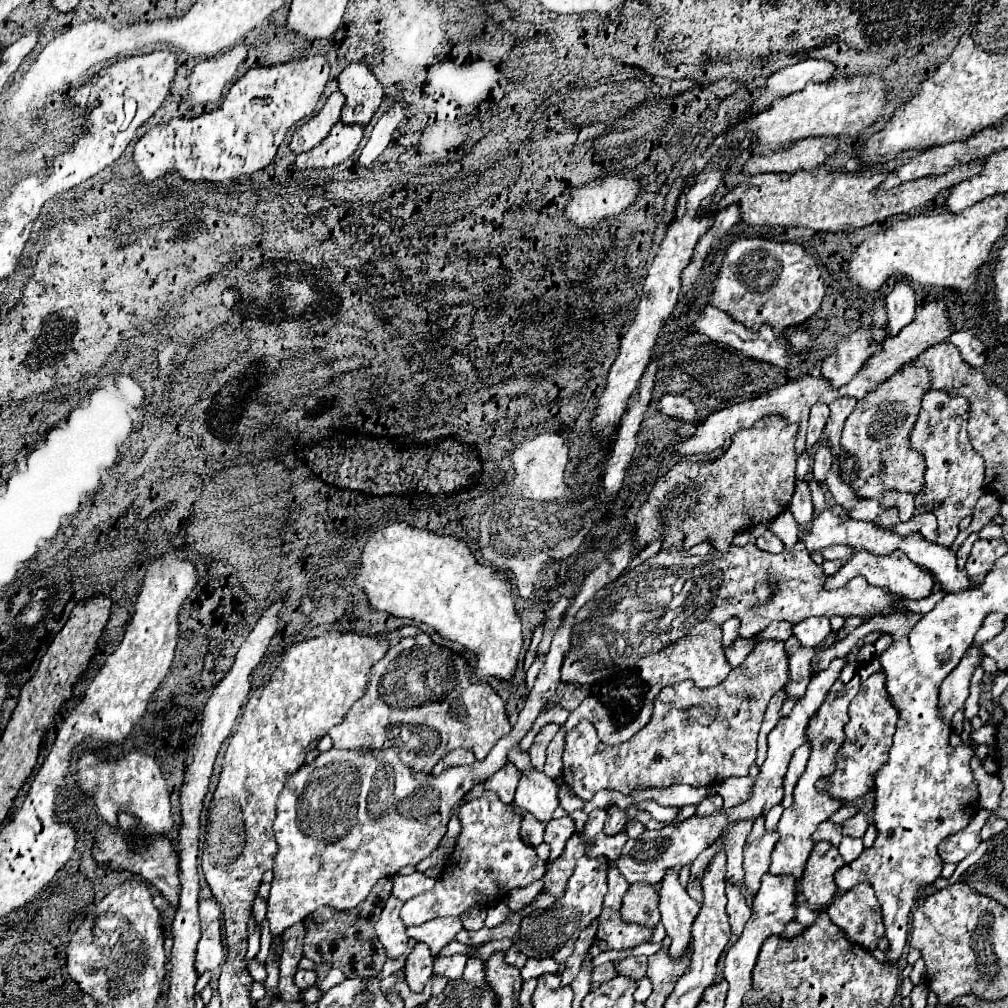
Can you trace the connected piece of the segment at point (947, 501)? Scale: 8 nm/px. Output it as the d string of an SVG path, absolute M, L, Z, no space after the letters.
M930 392L922 402L920 420L914 428L912 446L924 454L926 458L926 486L924 494L916 496L916 502L928 502L936 500L940 506L936 506L932 512L938 516L938 544L952 546L952 542L958 536L958 524L962 518L972 516L972 510L978 502L978 498L984 494L984 460L978 452L974 452L966 426L968 426L968 410L970 404L966 398L956 396L950 398L944 392Z

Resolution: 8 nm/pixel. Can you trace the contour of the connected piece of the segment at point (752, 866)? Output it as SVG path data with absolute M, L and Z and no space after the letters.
M766 832L760 840L744 846L744 870L746 870L746 890L754 894L760 888L762 876L770 868L770 854L778 842L778 832Z

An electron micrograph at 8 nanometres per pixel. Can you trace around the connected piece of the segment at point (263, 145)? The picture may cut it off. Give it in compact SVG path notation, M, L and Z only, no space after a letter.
M324 56L250 68L230 88L220 108L192 120L178 118L146 132L134 146L134 164L146 182L162 178L168 170L176 170L192 182L226 182L264 170L274 160L286 130L316 110L328 80L330 62Z

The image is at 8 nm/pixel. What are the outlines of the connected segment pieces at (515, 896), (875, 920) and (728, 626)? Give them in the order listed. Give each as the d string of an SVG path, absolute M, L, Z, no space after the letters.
M540 879L525 888L510 891L507 895L507 905L510 909L509 916L521 910L526 904L529 904L542 891L543 887L544 882Z
M858 884L852 890L848 890L846 894L842 894L840 898L836 896L834 902L828 906L828 916L830 920L834 920L834 924L838 924L844 932L846 938L866 950L874 950L878 940L884 936L884 922L882 922L882 914L880 914L880 904L874 896L874 890L870 884Z
M730 618L724 626L722 626L722 632L724 632L724 646L730 646L734 642L734 638L738 636L738 620L736 618Z

